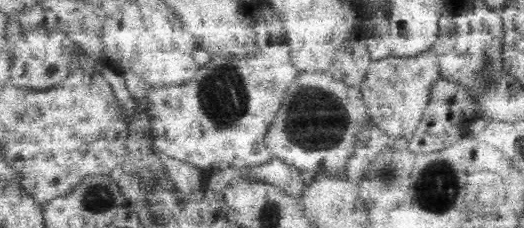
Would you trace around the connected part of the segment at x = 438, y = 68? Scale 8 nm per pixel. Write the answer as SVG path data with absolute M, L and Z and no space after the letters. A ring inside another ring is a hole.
M432 47L420 52L418 57L387 57L373 60L359 88L367 112L371 119L374 119L375 125L388 133L392 140L407 142L422 121L435 84L442 79L442 64L438 52Z

